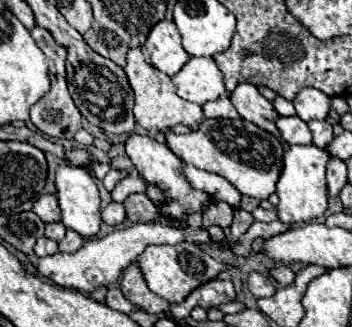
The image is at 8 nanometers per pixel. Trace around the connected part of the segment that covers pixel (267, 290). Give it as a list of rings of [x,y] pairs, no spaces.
[[[250,273],[250,279],[248,279],[248,287],[252,291],[252,295],[256,299],[260,297],[272,297],[274,295],[274,285],[272,285],[272,279],[270,277],[264,277],[260,273]]]

